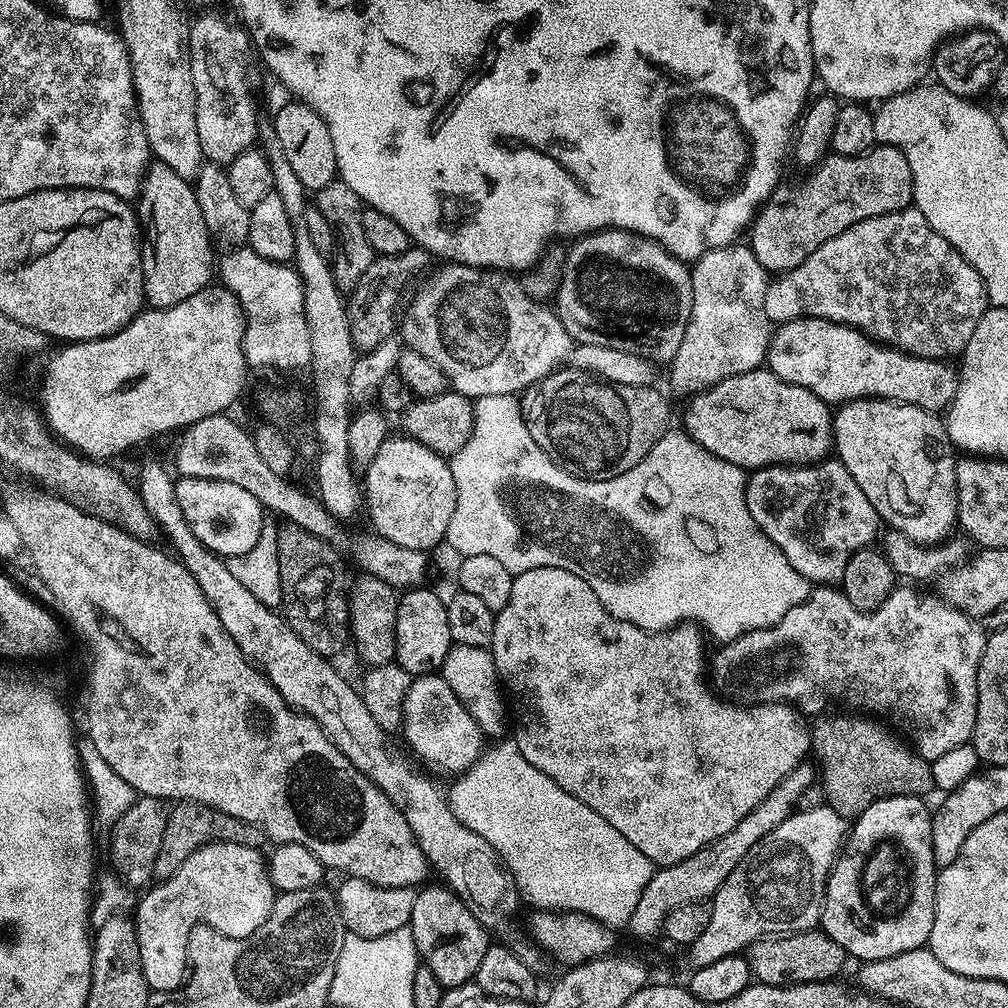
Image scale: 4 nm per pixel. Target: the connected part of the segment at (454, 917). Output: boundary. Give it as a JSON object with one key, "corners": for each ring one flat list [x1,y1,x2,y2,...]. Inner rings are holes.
{"corners":[[447,886,440,888,421,887,414,898,412,915,412,937,416,943,417,957,438,977,438,982,447,990,461,988,475,977,482,958,490,943,489,933,470,914,470,910],[424,888,424,889,423,889]]}

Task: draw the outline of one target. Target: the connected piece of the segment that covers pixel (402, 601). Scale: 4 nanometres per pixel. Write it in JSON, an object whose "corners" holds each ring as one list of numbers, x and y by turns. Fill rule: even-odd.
{"corners":[[427,586,410,587,398,599,398,622,396,623,396,659,395,663,402,666,413,678,418,676,431,676,439,673,446,662,453,646,450,634,450,618,446,618,448,609,445,597,431,592]]}

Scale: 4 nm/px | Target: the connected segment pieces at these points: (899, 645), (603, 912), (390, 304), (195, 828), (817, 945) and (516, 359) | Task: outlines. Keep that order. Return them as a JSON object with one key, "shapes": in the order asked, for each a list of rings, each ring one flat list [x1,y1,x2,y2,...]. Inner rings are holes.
{"shapes":[[[813,587,808,597,786,610,777,624,747,632,717,647,720,649,710,656,711,687,736,706,783,704,804,714,820,714,827,704,849,704,849,709,871,714,891,725,923,760,942,758,954,746,972,739,978,662,988,637,979,620,949,604,947,599,939,600,915,592,915,587,904,587,908,588,893,588,882,606,872,612,858,610,839,587]],[[504,742,493,743,496,745,492,749,489,747,481,755,480,759,472,764,467,772,463,773,453,783,457,784,452,789,447,789,448,805,452,807,452,812,458,818,458,822,462,822,462,826,474,830,474,834,478,834,482,838,486,838,486,842,490,842,492,849,503,860,504,867,516,879,518,892,521,892,533,904,533,909,555,910,557,913,578,912,583,916,589,916,591,920,596,920,597,923,604,925,605,928,613,930,623,929,627,925,630,914,634,914,634,906,638,906,638,898,642,898,642,890,646,886,646,882,650,882,654,871,652,861,646,858,646,854,642,854,634,846,630,846,630,842,626,842,626,838,622,838,622,834,618,834,618,830,614,830,614,826,610,826,610,822,606,822,606,818,602,818,594,810,590,810,590,806,583,804,577,796,562,790,562,786,558,786,558,782,554,782,546,774,542,774,542,770,530,766,530,762,526,762,526,758,518,750,516,743,500,743]],[[415,246,407,248,402,254,376,256,370,262,370,270,358,282,355,291,350,294,348,321,352,331,352,341,360,352,368,352,374,346,386,342,397,331,396,315,404,304,404,295,412,288,412,283,434,263,431,252]],[[181,800,171,805,166,830,162,833,162,846,158,849,158,858,154,861,155,879,169,880,170,877,202,846,218,842,234,842,242,846,263,849,266,837,256,824,242,822,242,818,234,818,230,814,222,814,222,810,214,810,205,804,193,800]],[[809,930,806,932,789,932,787,934,768,934,749,944,746,949,748,965,752,967,752,975,761,984,787,988,790,984,823,984,832,982,844,968,846,953,834,938,827,936,823,930]],[[449,263,444,266,436,280,432,280,424,288,424,297,416,300,412,304,412,320,403,321,402,336,406,341,407,347,413,348,418,354,426,354,426,358,430,358,430,362,434,362,448,376,448,383,455,391,460,392,469,398,479,398,481,396,489,396,490,394,513,394,523,393,524,389,537,384,550,373,557,371,565,363,564,360,573,355,574,341,570,333,566,330,566,326,562,326,562,322,558,319,555,311,547,303,535,300,523,290,519,279,515,275,509,274,504,270,484,270,471,268,469,264,453,264],[444,312,448,312,448,336,444,336]]]}

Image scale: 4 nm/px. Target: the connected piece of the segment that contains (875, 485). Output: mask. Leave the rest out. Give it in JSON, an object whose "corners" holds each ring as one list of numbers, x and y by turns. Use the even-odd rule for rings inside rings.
{"corners":[[865,398,862,400,849,400,835,409,832,418,832,442,835,455,841,464,850,470,850,478,862,486,862,494,870,498,874,510,879,514,881,521,889,529,906,534,912,540,917,540,920,544,935,544,947,537,948,532,953,527,957,527,956,507,958,506,958,494,956,493,956,461,958,459,957,449,952,443,945,421,935,412,928,412,924,408,919,408,913,404,897,404,895,400,882,400,879,398]]}

